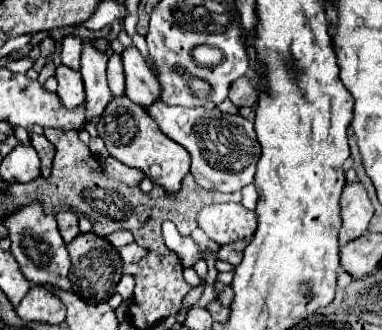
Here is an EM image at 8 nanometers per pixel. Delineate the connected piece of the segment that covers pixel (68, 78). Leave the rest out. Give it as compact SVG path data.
M59 65L55 71L55 77L59 81L57 87L57 95L63 103L63 107L79 107L85 101L85 93L83 93L83 81L79 71L71 71L65 65Z

